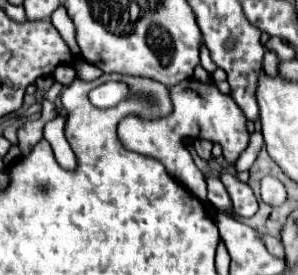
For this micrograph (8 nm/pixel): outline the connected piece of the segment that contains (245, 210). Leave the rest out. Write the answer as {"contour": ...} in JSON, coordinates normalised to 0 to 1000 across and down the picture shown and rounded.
{"contour":[[[745,625],[738,655],[745,655],[745,669],[758,676],[758,691],[772,705],[785,785],[839,793],[866,771],[866,727],[859,727],[859,713],[852,713],[852,698],[832,669],[805,662],[792,640],[779,640],[765,625]]]}

